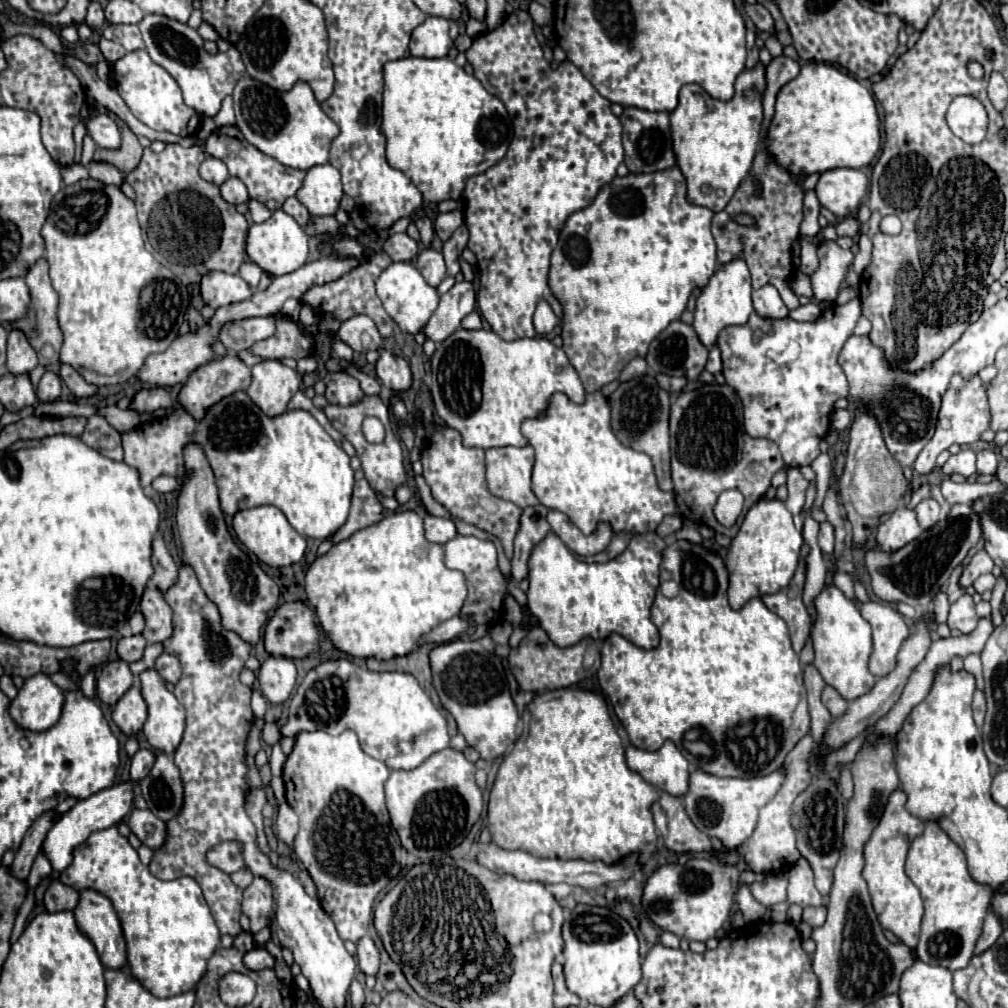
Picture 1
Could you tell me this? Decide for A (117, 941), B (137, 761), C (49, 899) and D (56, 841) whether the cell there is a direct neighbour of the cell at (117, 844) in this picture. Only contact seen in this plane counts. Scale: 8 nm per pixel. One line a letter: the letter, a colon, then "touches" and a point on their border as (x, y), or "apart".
A: touches (116, 915)
B: apart
C: touches (69, 885)
D: touches (83, 843)

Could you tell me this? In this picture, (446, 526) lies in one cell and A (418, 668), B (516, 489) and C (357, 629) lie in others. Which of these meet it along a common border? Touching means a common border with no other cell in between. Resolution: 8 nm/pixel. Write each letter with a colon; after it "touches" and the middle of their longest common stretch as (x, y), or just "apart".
A: apart
B: apart
C: touches (426, 537)

